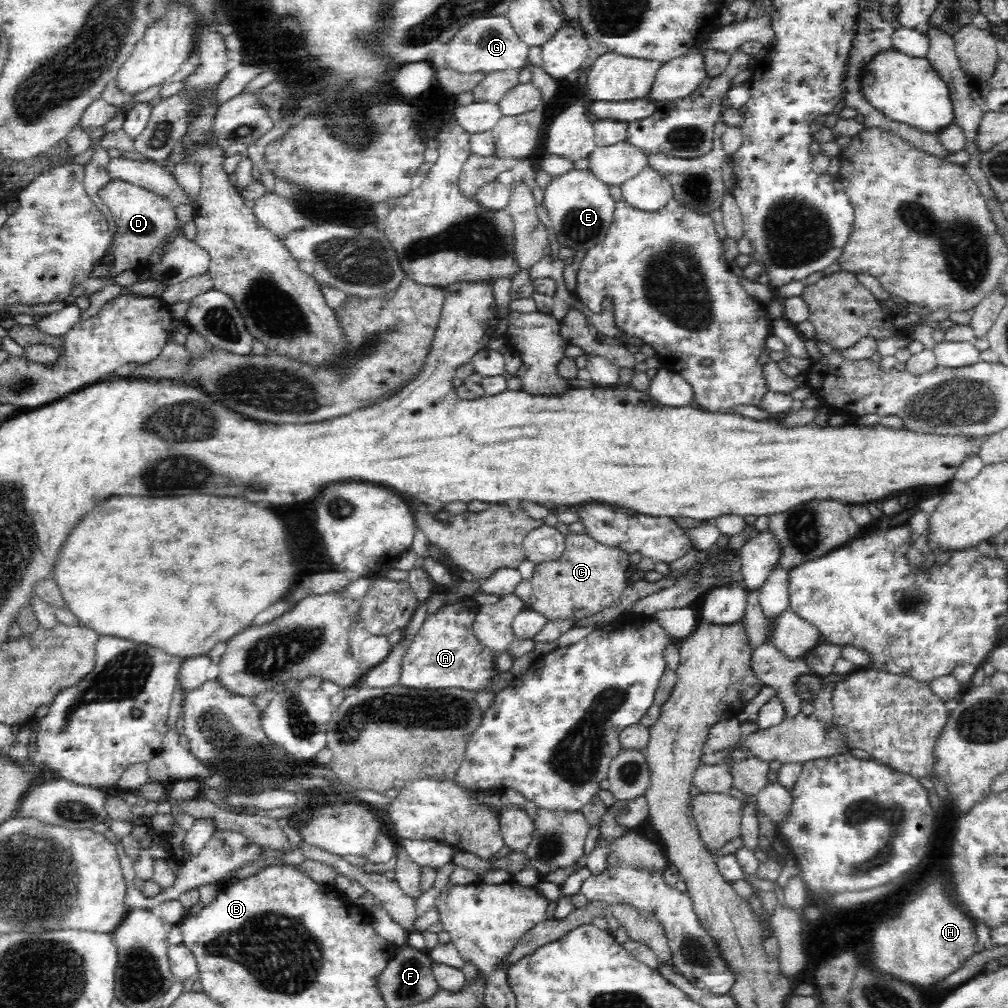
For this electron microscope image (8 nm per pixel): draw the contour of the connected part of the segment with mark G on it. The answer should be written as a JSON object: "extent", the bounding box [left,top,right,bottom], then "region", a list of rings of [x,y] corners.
{"extent":[444,16,529,73],"region":[[[488,16],[488,18],[476,18],[474,22],[464,24],[460,32],[448,42],[444,60],[450,67],[466,73],[472,71],[493,73],[510,69],[520,70],[529,62],[528,49],[529,46],[520,40],[507,16]]]}

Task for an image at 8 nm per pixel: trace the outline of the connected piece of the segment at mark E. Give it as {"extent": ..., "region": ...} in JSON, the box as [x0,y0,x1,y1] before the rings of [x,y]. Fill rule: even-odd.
{"extent":[543,169,616,253],"region":[[[573,169],[564,175],[552,177],[550,184],[543,191],[543,203],[546,206],[550,221],[552,221],[557,242],[561,246],[572,248],[574,253],[586,252],[604,240],[613,220],[616,202],[609,193],[609,187],[600,182],[594,174],[588,170]]]}

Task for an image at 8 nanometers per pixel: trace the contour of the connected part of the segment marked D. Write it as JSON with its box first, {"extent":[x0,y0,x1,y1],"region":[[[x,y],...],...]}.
{"extent":[88,181,178,280],"region":[[[111,181],[98,192],[100,200],[110,210],[114,224],[116,224],[116,234],[111,236],[107,249],[103,256],[110,256],[112,262],[106,266],[102,259],[93,262],[89,268],[88,277],[96,280],[110,280],[116,278],[126,270],[142,271],[149,267],[148,258],[151,256],[154,248],[162,242],[165,236],[176,230],[178,226],[175,208],[170,201],[160,199],[149,190],[128,185],[128,182]]]}

